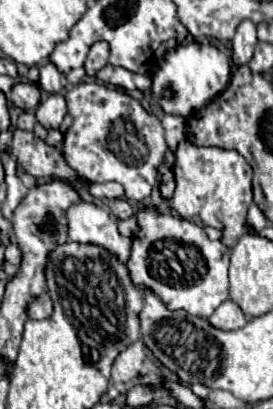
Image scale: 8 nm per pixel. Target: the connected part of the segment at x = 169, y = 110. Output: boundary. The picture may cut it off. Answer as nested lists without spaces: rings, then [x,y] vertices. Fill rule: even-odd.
[[[187,44],[177,46],[165,54],[165,62],[161,62],[161,68],[153,74],[153,96],[157,106],[165,114],[175,114],[189,118],[195,110],[201,110],[211,98],[215,98],[219,92],[223,92],[231,78],[231,64],[227,54],[219,52],[211,44]]]

